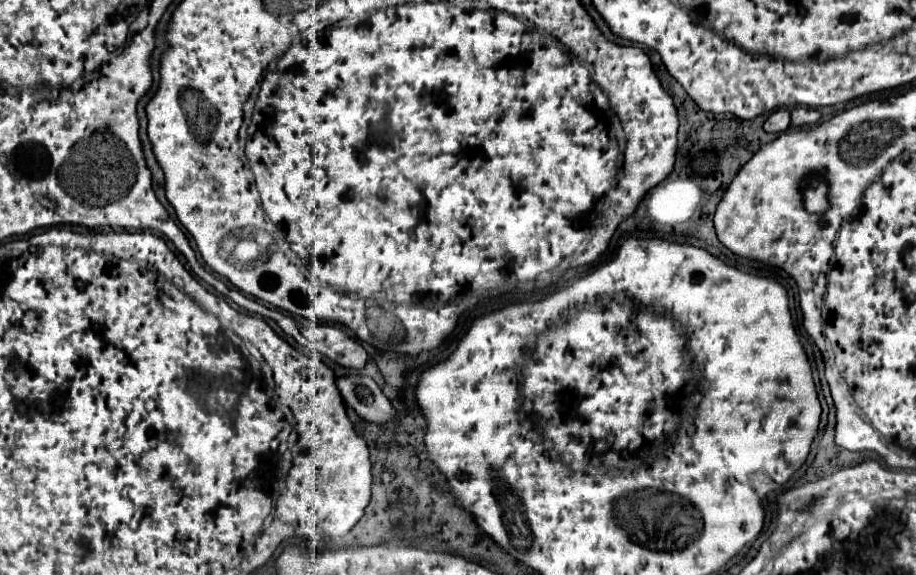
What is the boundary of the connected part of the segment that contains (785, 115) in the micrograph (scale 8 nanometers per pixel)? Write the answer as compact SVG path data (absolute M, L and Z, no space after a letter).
M781 109L781 111L775 111L775 113L771 113L771 115L769 115L769 119L765 121L763 129L765 129L767 133L783 133L783 131L787 131L787 129L789 129L789 125L791 125L789 111Z

